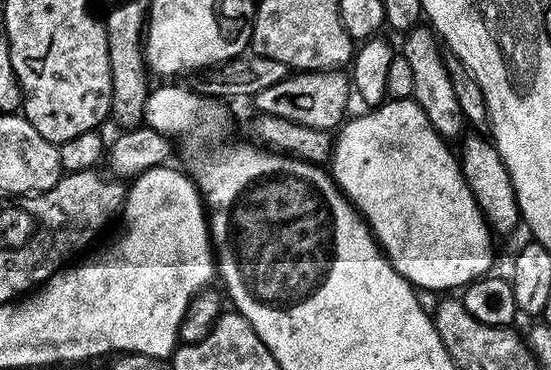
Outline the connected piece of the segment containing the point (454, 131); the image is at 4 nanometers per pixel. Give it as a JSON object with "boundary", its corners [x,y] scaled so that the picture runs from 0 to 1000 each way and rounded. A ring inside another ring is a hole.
{"boundary":[[[764,70],[750,76],[746,86],[731,100],[733,141],[730,130],[730,162],[740,170],[740,195],[748,203],[748,249],[755,281],[770,300],[773,319],[780,330],[780,341],[788,341],[788,351],[799,368],[806,370],[808,381],[833,381],[846,351],[846,327],[838,308],[838,286],[831,286],[831,254],[824,254],[824,222],[817,222],[817,189],[806,165],[809,141],[802,127],[802,111],[782,73]]]}

